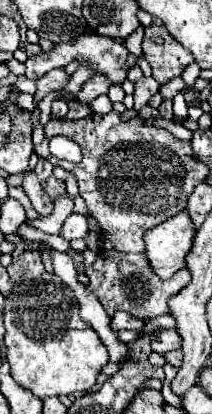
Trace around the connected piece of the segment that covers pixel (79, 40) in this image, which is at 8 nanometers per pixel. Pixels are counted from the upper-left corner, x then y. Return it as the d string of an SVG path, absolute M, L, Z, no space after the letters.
M84 31L84 33L80 33L76 39L72 39L68 43L56 43L56 47L52 51L42 51L40 55L28 57L28 61L26 61L26 77L36 81L44 73L48 73L50 69L64 67L70 61L80 61L80 63L88 63L88 67L92 71L96 71L100 75L106 75L114 85L122 85L126 81L126 75L128 75L128 69L130 69L126 59L128 59L128 49L120 41L108 39L104 35L96 35L94 31Z

